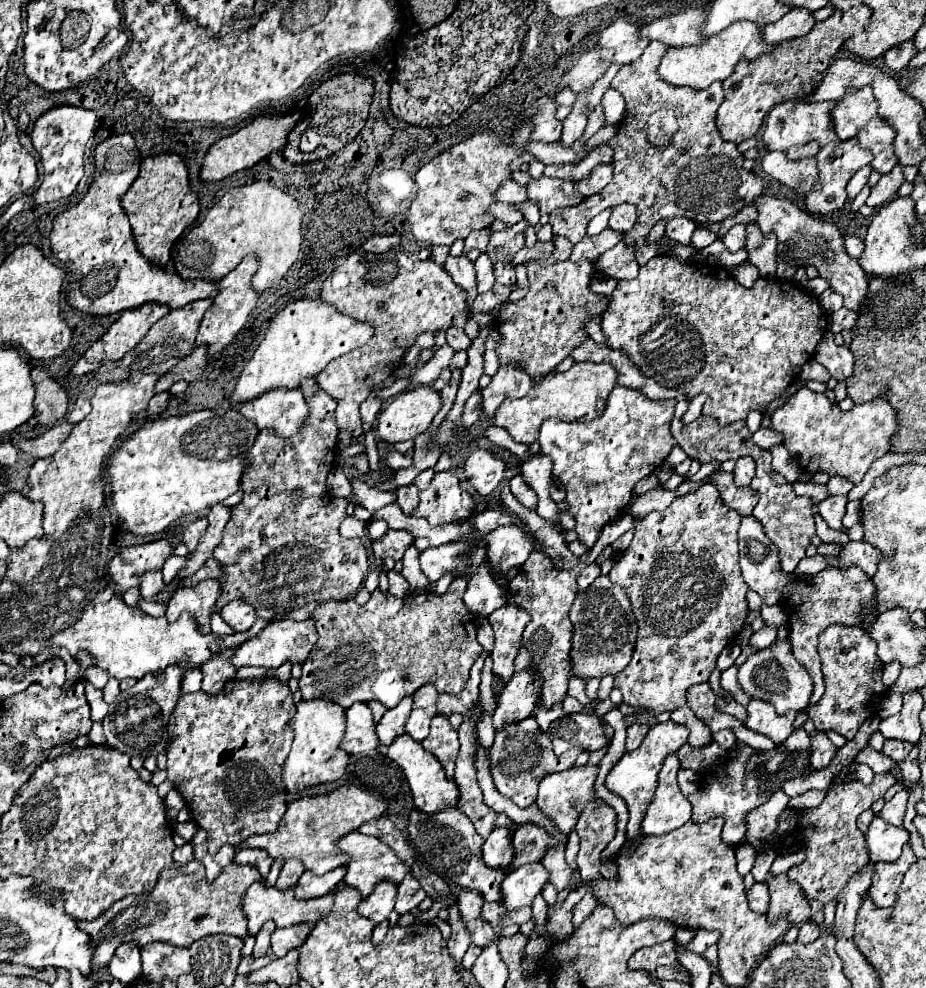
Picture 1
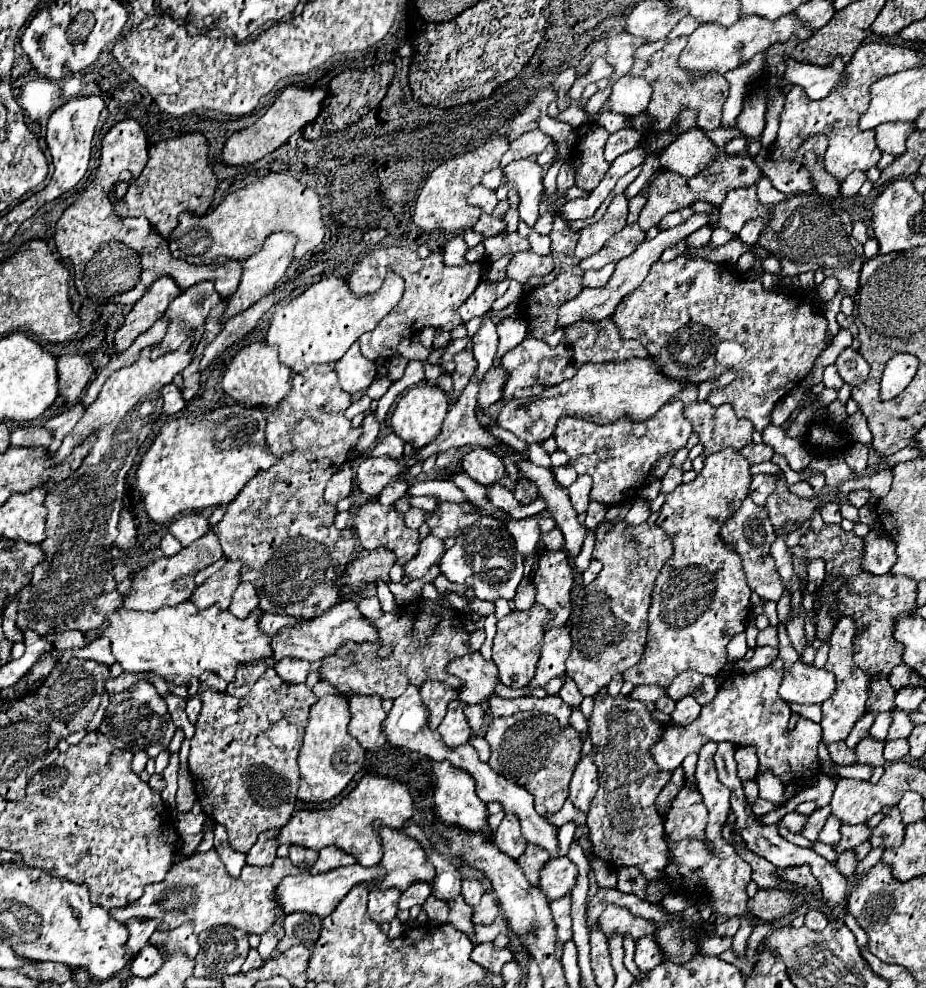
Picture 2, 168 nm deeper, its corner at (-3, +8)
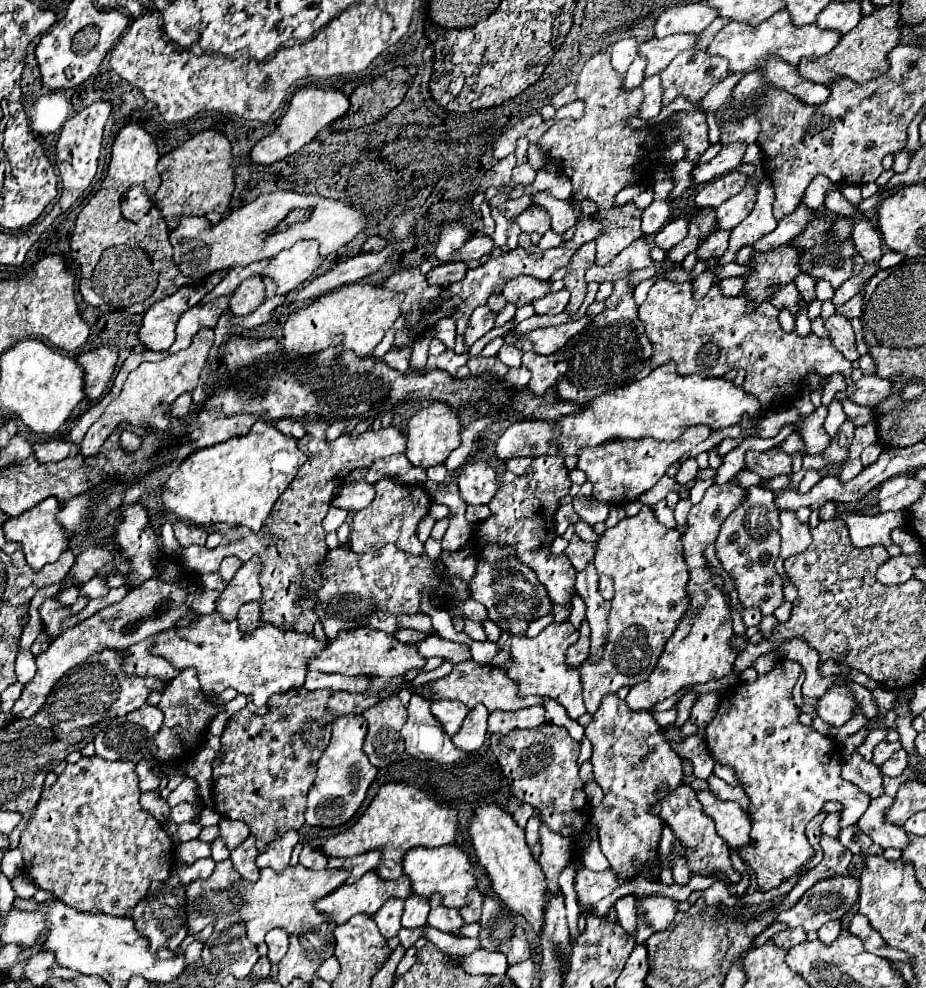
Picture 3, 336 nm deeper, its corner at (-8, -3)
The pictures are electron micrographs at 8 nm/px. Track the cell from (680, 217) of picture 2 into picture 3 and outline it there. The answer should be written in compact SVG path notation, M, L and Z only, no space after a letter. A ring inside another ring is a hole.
M675 219L667 223L657 235L655 235L655 245L661 247L663 251L669 251L675 247L683 237L687 235L687 219Z

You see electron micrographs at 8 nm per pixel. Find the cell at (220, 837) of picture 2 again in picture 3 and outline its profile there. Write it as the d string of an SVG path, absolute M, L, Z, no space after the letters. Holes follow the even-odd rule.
M249 835L249 839L243 845L231 851L231 861L235 865L235 871L247 881L259 879L259 867L255 865L255 857L257 857L257 847L253 835Z

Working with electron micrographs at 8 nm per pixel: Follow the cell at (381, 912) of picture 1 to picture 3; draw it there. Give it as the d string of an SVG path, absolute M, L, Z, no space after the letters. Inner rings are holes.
M395 897L391 901L387 901L379 909L379 913L375 913L373 921L377 923L377 927L379 927L379 931L381 931L381 935L385 939L391 939L391 937L395 937L399 933L399 929L401 929L401 913L403 913L403 901L399 901Z

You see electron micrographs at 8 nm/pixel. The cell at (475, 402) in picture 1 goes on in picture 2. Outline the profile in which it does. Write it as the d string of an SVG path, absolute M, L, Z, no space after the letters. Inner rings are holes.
M490 368L484 374L484 380L480 382L480 392L478 392L478 408L486 412L494 402L498 402L500 392L502 392L502 382L506 380L506 374L502 374L502 368Z

